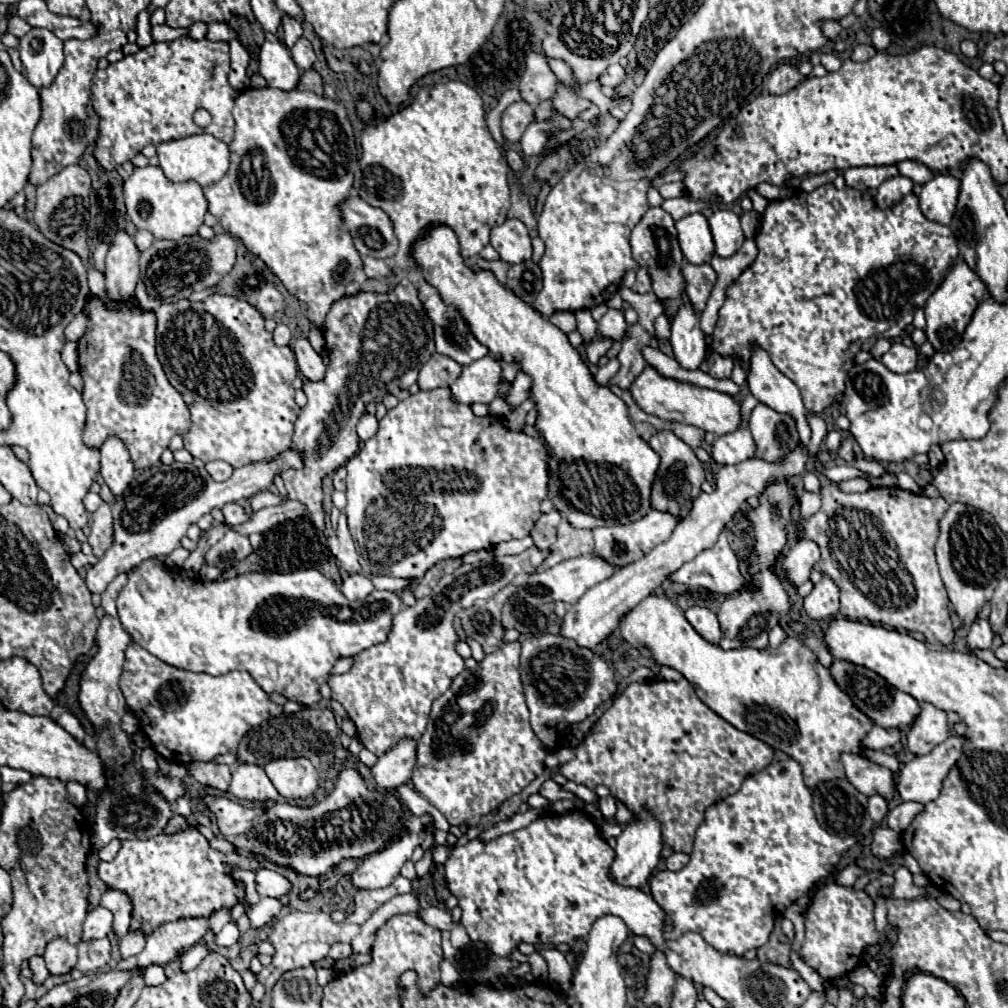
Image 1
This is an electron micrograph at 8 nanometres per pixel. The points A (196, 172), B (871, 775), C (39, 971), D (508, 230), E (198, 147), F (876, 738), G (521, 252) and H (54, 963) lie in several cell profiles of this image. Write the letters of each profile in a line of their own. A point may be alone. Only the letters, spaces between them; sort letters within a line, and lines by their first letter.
A E
B
C
D G
F
H

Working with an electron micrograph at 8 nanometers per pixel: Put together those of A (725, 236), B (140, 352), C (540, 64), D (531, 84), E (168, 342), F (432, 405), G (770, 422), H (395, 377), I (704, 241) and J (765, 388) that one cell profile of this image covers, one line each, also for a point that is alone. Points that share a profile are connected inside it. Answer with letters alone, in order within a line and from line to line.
A
B
C D
E
F
G
H
I
J

